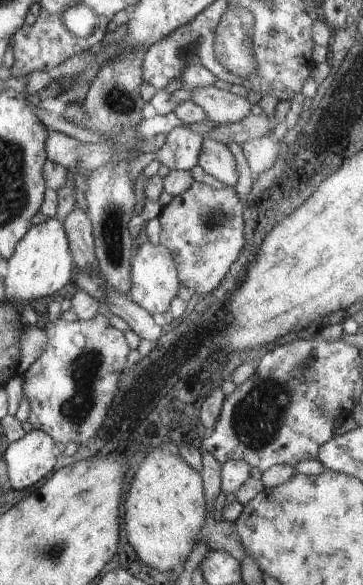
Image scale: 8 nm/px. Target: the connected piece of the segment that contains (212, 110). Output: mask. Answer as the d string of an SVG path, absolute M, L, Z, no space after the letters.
M216 86L192 89L190 100L201 106L210 120L222 124L242 121L251 112L246 98Z

